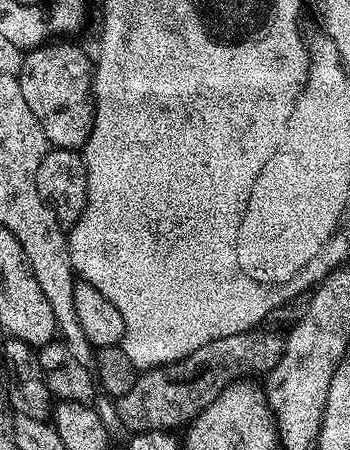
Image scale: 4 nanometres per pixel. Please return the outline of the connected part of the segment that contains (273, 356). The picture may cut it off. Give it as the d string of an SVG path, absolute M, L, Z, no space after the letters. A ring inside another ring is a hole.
M250 331L215 339L207 347L199 347L189 357L160 369L147 369L138 376L135 387L127 395L116 398L117 414L130 434L147 433L151 429L177 431L180 425L188 426L234 381L264 378L279 363L285 342L273 333Z

